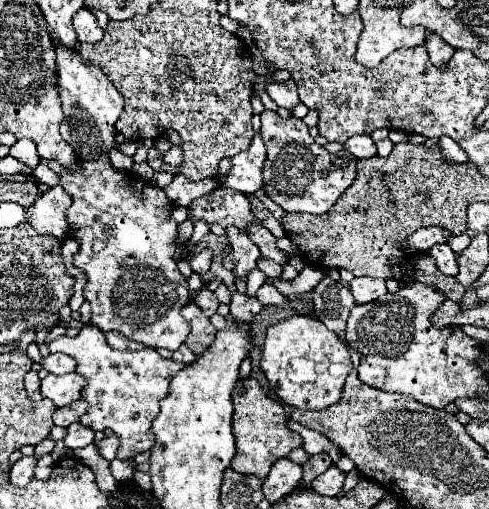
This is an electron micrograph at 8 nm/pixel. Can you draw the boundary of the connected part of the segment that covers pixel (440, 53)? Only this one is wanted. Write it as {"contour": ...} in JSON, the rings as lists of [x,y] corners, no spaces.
{"contour":[[[427,34],[427,40],[425,40],[425,48],[429,52],[429,58],[431,62],[443,70],[443,66],[449,62],[449,58],[453,56],[453,48],[437,34]]]}

